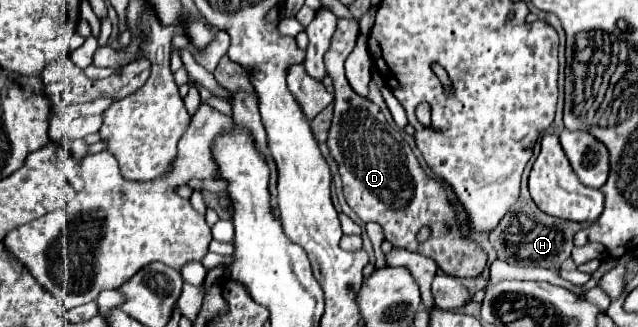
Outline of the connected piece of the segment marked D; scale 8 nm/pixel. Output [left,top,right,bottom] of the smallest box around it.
[325,19,487,277]

